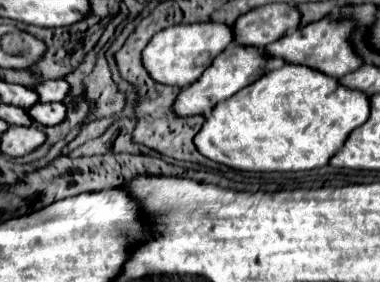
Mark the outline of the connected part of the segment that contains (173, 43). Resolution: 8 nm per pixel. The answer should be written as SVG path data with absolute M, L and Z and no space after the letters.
M218 22L178 24L154 34L154 38L142 50L142 64L150 74L150 78L154 78L154 82L174 88L186 88L202 76L202 72L230 42L232 42L232 28L226 24Z

